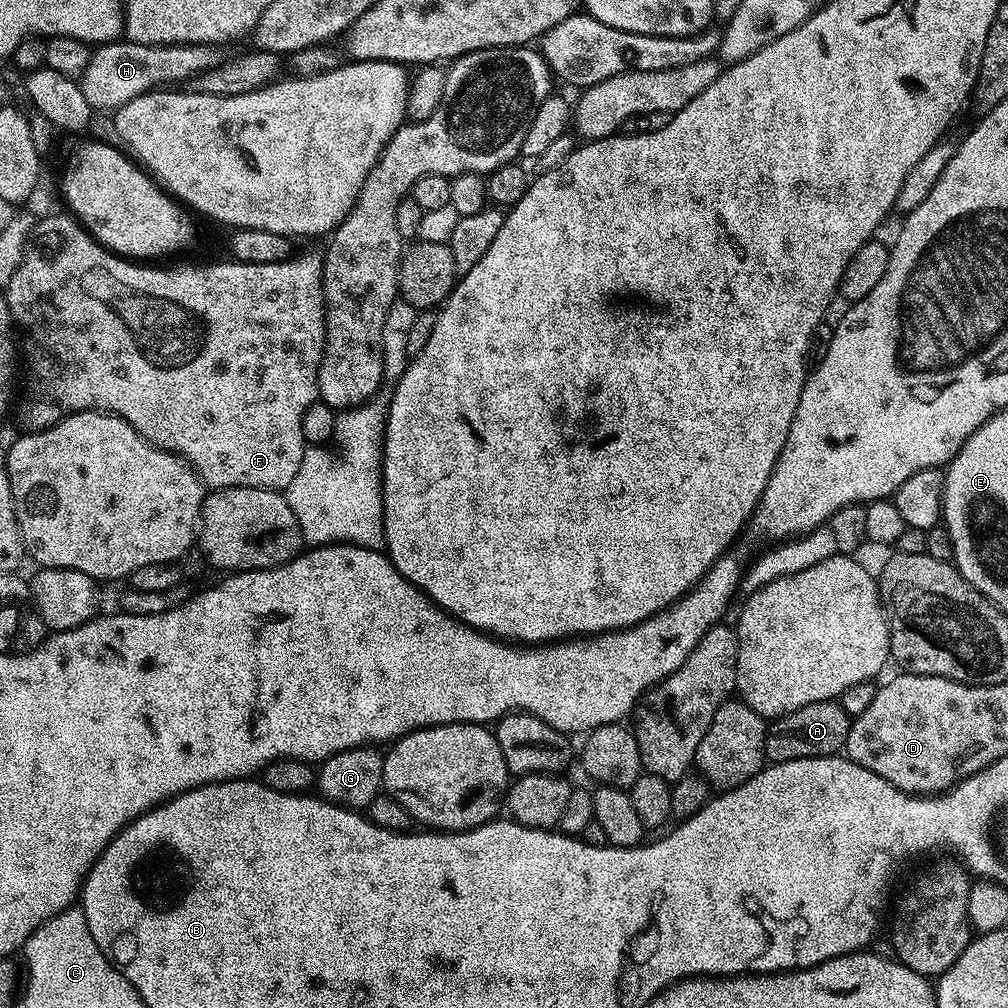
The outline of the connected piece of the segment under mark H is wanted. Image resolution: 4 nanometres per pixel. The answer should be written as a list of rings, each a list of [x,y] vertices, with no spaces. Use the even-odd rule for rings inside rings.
[[[131,42],[101,44],[95,49],[78,83],[86,102],[94,110],[115,110],[144,92],[161,86],[180,86],[200,72],[223,64],[226,53],[214,44],[134,44]]]

